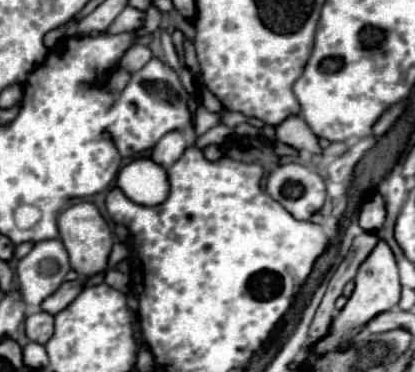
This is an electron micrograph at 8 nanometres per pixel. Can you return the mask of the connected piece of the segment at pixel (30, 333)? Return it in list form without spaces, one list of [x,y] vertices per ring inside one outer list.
[[[38,311],[26,317],[26,337],[34,343],[40,343],[40,345],[48,343],[52,329],[54,329],[54,317],[50,313]]]

